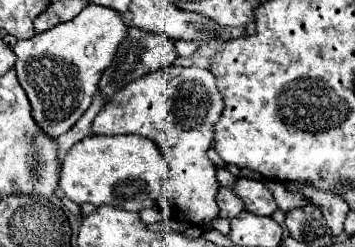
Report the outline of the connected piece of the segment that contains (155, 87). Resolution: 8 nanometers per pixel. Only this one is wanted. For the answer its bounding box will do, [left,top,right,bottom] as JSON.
[92,65,224,225]

